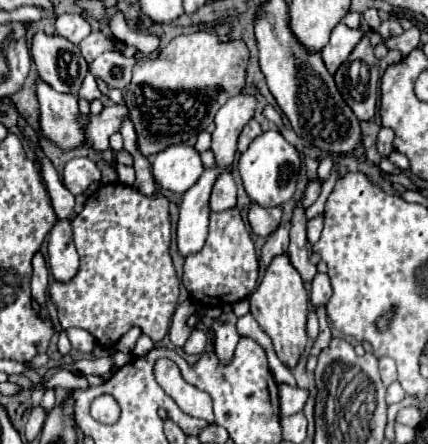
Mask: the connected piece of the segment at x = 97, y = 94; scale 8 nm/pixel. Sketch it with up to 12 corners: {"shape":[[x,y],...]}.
{"shape":[[90,73],[88,81],[81,85],[78,98],[92,103],[94,99],[101,98],[102,93],[92,81]]}

